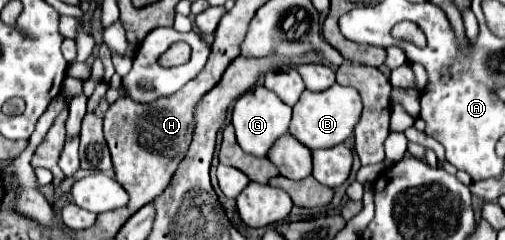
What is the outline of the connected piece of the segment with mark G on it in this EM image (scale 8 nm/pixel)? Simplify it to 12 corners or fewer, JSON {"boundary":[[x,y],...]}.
{"boundary":[[264,85],[236,101],[240,147],[264,157],[288,133],[292,107]]}

